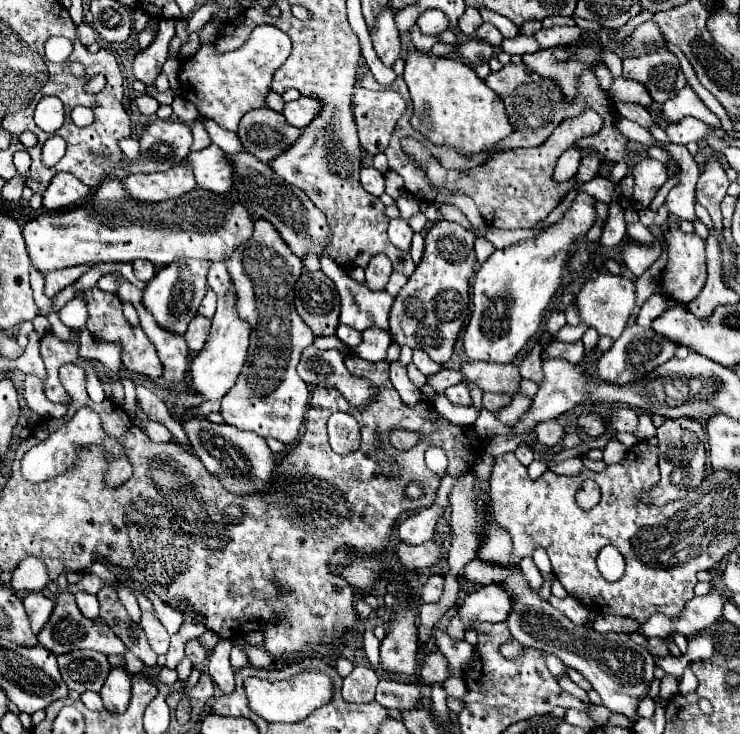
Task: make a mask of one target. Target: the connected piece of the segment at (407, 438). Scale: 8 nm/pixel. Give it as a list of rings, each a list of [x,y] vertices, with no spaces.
[[[391,431],[391,443],[393,443],[395,447],[399,447],[399,449],[409,449],[409,447],[413,447],[417,441],[419,441],[419,439],[417,439],[413,433],[409,433],[409,431]]]

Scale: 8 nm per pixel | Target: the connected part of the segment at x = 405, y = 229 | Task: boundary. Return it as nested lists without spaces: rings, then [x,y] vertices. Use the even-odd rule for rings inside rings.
[[[391,219],[389,221],[389,239],[395,247],[409,251],[411,235],[413,235],[413,229],[407,225],[407,221],[403,221],[403,219]]]

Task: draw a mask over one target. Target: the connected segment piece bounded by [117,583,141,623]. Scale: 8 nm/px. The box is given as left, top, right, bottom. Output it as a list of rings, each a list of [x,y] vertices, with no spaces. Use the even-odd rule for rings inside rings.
[[[117,583],[117,595],[119,595],[119,601],[123,603],[123,607],[129,611],[131,621],[139,623],[139,619],[141,619],[141,609],[139,609],[139,601],[137,601],[135,591],[129,589],[125,583]]]

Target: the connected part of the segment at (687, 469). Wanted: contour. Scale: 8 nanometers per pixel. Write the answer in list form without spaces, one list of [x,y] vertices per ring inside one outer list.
[[[665,419],[665,423],[657,429],[659,439],[659,465],[661,465],[661,481],[651,493],[643,493],[643,501],[651,505],[665,505],[675,499],[683,499],[691,489],[697,489],[705,479],[705,429],[695,419]]]

